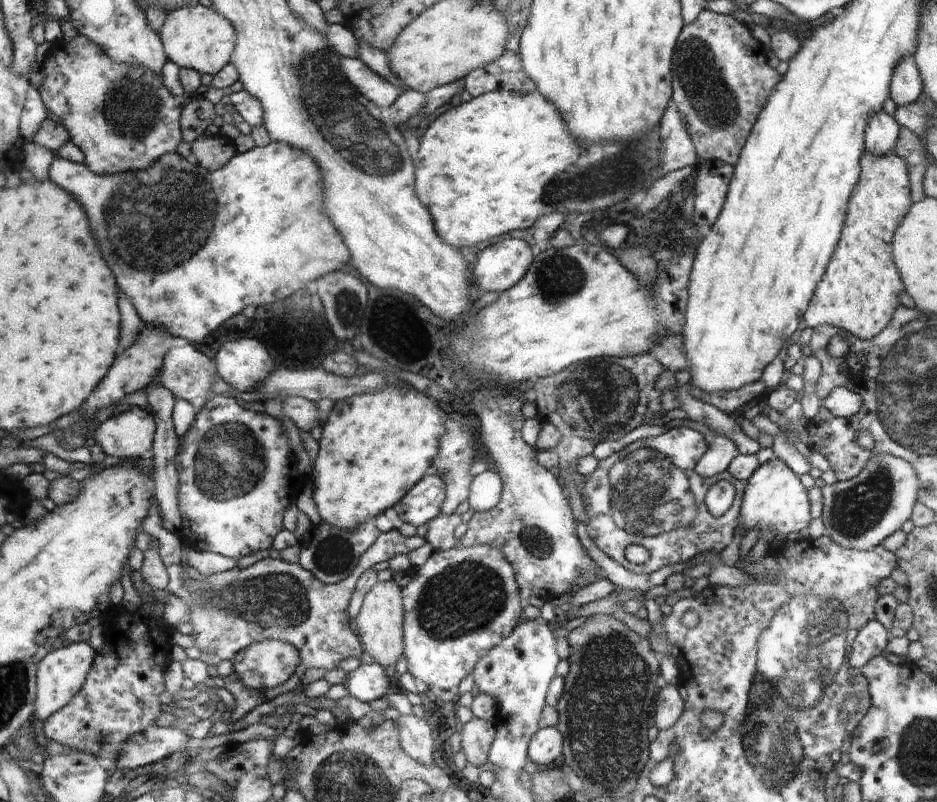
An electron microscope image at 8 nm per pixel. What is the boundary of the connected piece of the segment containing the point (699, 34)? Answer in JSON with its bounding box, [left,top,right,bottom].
[672,9,783,166]

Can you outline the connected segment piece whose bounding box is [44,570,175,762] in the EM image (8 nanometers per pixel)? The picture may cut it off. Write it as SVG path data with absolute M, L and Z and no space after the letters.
M141 570L133 573L136 588L143 588L143 592L140 592L140 608L122 616L122 634L118 644L114 646L106 642L99 649L104 654L97 653L95 666L92 667L83 691L66 708L47 720L44 728L49 740L116 762L123 744L135 734L146 731L156 722L156 718L160 718L163 712L160 696L166 690L166 668L170 664L170 652L175 645L172 628L166 626L152 610L155 600L147 592L154 588L144 580Z

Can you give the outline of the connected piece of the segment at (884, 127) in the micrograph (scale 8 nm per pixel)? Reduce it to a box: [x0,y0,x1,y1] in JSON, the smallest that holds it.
[867,110,901,156]

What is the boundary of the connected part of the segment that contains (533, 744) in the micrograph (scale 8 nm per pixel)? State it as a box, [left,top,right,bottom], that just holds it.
[528,727,563,766]

